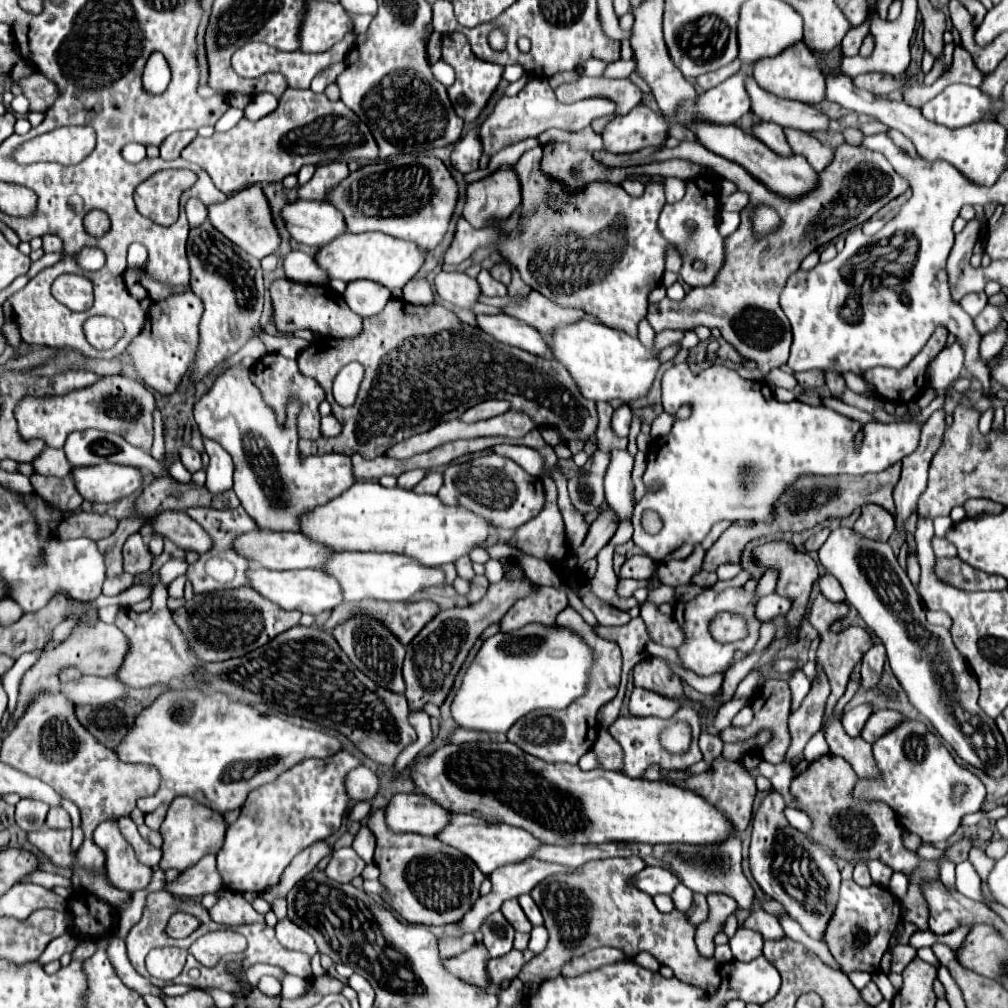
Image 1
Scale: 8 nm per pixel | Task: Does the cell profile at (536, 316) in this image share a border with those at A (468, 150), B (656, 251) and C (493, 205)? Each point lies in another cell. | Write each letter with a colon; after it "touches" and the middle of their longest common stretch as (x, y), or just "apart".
A: apart
B: touches (559, 304)
C: apart

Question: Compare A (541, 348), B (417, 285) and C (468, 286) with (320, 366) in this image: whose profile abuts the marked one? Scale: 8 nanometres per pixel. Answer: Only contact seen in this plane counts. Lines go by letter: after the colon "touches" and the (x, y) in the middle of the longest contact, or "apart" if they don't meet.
A: touches (512, 345)
B: touches (417, 305)
C: touches (447, 305)

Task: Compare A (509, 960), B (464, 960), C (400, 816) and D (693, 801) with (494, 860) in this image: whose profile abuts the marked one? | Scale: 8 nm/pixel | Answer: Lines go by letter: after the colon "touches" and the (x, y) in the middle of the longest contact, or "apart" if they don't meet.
A: apart
B: apart
C: touches (445, 826)
D: touches (502, 822)

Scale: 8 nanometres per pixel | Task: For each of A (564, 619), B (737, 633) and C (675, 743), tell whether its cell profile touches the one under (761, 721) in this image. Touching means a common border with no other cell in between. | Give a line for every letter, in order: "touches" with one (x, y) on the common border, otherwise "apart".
A: apart
B: apart
C: apart

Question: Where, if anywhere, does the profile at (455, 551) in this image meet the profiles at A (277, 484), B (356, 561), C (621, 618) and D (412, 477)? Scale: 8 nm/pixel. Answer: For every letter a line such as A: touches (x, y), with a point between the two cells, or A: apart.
A: touches (323, 504)
B: touches (390, 552)
C: apart
D: touches (404, 488)

